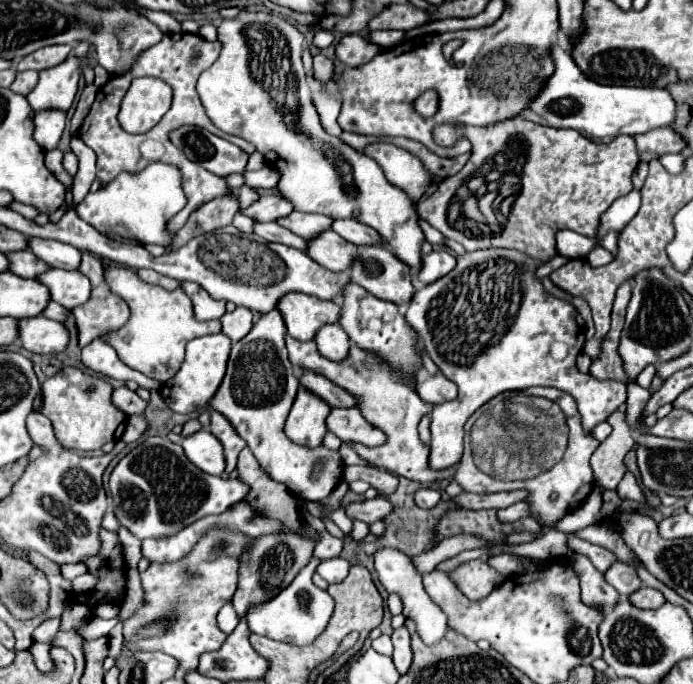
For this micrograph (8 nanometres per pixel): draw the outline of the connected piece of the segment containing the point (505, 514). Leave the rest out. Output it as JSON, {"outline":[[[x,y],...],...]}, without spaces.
{"outline":[[[514,503],[514,505],[510,505],[510,507],[498,511],[498,517],[500,517],[502,523],[516,521],[516,519],[520,519],[520,517],[528,517],[528,515],[530,515],[530,513],[528,513],[528,505],[524,505],[524,503]]]}

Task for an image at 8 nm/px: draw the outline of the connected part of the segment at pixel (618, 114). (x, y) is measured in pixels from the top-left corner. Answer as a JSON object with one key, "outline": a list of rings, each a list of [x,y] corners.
{"outline":[[[554,43],[550,49],[550,59],[554,63],[554,73],[544,81],[540,93],[528,103],[528,109],[522,109],[518,113],[520,119],[532,121],[538,125],[546,127],[556,127],[556,129],[576,129],[584,137],[608,143],[618,135],[638,135],[646,133],[654,127],[666,127],[672,123],[674,117],[674,99],[666,89],[660,87],[608,87],[608,85],[598,85],[580,71],[578,66],[572,61],[572,57],[566,53],[566,43]]]}

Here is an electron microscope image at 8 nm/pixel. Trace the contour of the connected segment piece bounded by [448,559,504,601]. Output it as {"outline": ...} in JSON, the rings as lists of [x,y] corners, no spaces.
{"outline":[[[480,559],[458,565],[454,571],[448,573],[448,577],[472,601],[486,597],[504,579]]]}

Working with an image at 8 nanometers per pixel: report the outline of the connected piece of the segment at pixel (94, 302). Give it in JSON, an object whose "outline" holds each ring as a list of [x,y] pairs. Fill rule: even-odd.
{"outline":[[[88,251],[82,253],[82,261],[80,261],[78,271],[82,275],[90,277],[90,283],[92,283],[92,295],[90,295],[90,299],[84,305],[72,309],[74,319],[76,319],[76,327],[78,327],[78,345],[82,349],[88,343],[92,343],[96,337],[120,329],[130,319],[130,307],[128,307],[128,303],[122,297],[110,293],[110,289],[108,289],[108,285],[104,281],[104,267],[102,267],[100,259],[92,257],[92,253],[88,253]]]}

